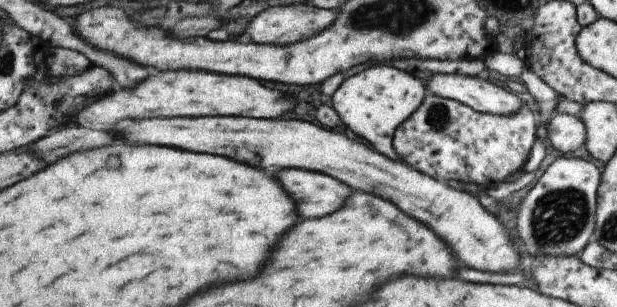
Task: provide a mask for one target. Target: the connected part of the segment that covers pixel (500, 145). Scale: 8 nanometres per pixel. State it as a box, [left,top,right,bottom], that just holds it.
[391,93,536,189]

